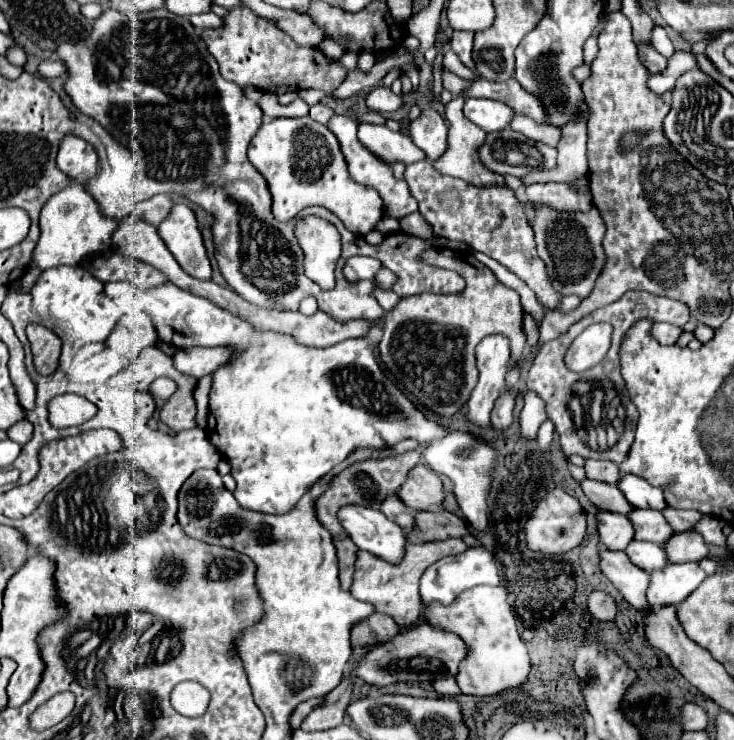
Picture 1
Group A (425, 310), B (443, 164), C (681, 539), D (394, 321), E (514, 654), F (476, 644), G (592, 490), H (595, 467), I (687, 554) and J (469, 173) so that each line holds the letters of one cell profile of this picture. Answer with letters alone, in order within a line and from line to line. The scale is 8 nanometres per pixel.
A D
B J
C I
E F
G
H

